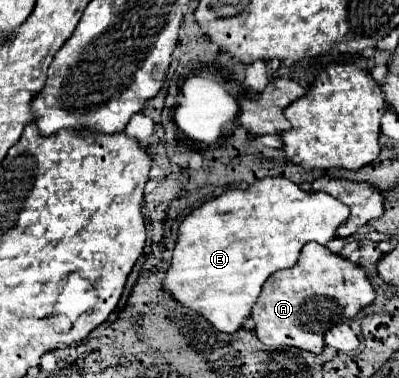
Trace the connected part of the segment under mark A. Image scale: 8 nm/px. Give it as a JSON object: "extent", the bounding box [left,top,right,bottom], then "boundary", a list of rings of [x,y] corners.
{"extent":[251,243,375,353],"boundary":[[[307,243],[293,267],[277,271],[265,281],[251,317],[255,319],[255,333],[261,343],[265,343],[269,347],[289,345],[289,347],[299,347],[299,349],[311,351],[311,353],[321,353],[323,335],[335,323],[345,323],[345,321],[353,319],[363,307],[371,305],[373,299],[375,299],[375,289],[373,289],[363,265],[351,263],[349,259],[329,251],[327,247],[323,247],[319,243]]]}

